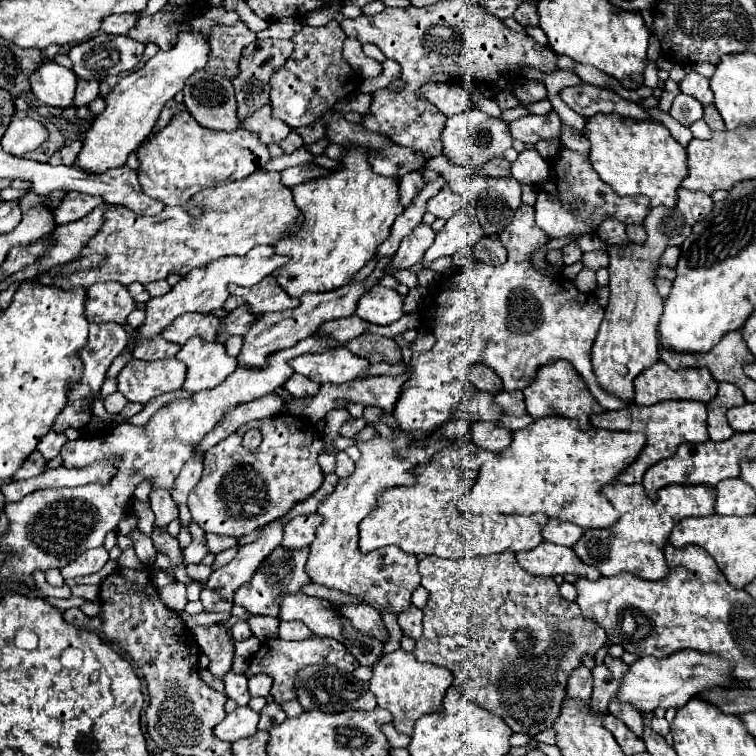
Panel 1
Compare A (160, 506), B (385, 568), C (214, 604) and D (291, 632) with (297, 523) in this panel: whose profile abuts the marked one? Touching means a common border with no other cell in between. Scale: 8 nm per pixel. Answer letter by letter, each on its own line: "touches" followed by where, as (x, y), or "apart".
A: apart
B: touches (317, 527)
C: touches (283, 533)
D: apart

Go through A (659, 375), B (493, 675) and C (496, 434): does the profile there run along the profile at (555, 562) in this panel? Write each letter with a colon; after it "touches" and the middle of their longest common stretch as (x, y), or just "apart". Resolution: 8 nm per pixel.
A: apart
B: touches (530, 572)
C: apart

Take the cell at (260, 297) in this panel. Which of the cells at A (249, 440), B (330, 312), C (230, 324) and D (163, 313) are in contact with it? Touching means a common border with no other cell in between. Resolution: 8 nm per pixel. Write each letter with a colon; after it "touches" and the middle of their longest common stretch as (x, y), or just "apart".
A: apart
B: touches (285, 309)
C: touches (249, 308)
D: touches (246, 286)

